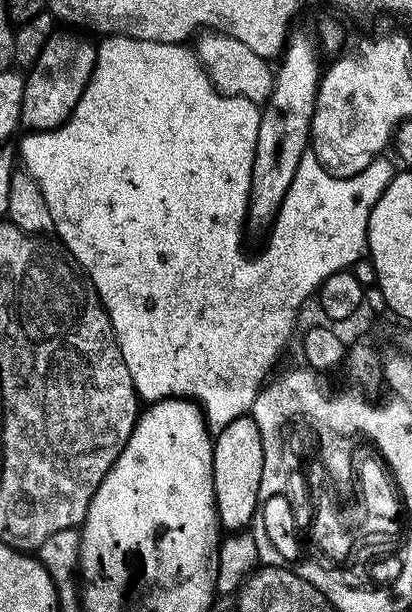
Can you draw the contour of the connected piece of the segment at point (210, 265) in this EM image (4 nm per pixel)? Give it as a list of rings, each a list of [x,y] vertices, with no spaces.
[[[112,35],[103,38],[97,44],[97,48],[95,69],[70,119],[54,130],[23,134],[22,144],[16,147],[16,155],[26,174],[33,177],[40,193],[44,193],[44,201],[48,201],[56,235],[62,238],[63,245],[70,250],[75,259],[73,262],[85,272],[89,286],[92,291],[94,287],[95,293],[98,294],[97,302],[106,311],[120,353],[124,357],[154,355],[150,359],[150,371],[154,376],[151,377],[147,387],[144,385],[138,387],[139,400],[189,397],[191,400],[200,401],[207,424],[211,428],[221,429],[251,410],[260,388],[267,382],[266,374],[273,369],[278,354],[285,349],[286,342],[290,339],[290,334],[295,334],[295,319],[302,303],[308,297],[317,294],[322,284],[332,274],[349,270],[361,256],[362,258],[365,256],[368,249],[367,223],[370,220],[371,210],[394,178],[396,168],[386,160],[386,157],[376,157],[369,160],[362,171],[338,177],[322,167],[313,150],[306,150],[301,155],[300,166],[292,177],[288,193],[285,194],[280,210],[267,234],[268,243],[258,258],[250,261],[242,252],[242,227],[244,231],[248,223],[246,211],[250,207],[254,136],[256,124],[262,116],[259,104],[244,97],[223,95],[214,88],[210,78],[206,76],[206,71],[198,62],[195,52],[191,48],[189,51],[182,43],[157,43],[133,39],[127,35]]]

